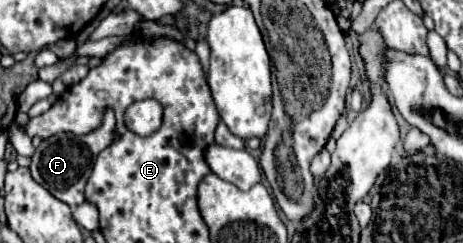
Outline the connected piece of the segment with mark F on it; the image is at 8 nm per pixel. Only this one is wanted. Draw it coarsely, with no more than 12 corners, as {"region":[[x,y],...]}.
{"region":[[115,115],[89,135],[57,133],[39,143],[31,177],[69,207],[97,155],[117,139]]}

